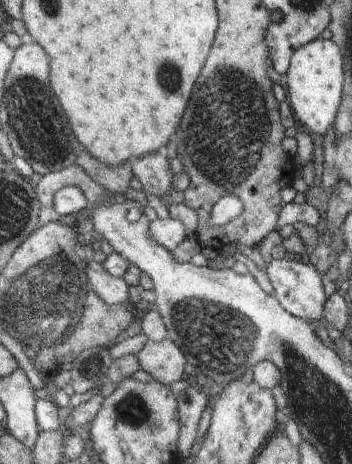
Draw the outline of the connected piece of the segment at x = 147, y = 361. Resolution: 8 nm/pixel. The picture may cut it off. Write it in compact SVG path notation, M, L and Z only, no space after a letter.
M167 337L160 342L147 340L144 348L136 356L140 369L144 369L166 386L178 382L185 371L185 354Z

